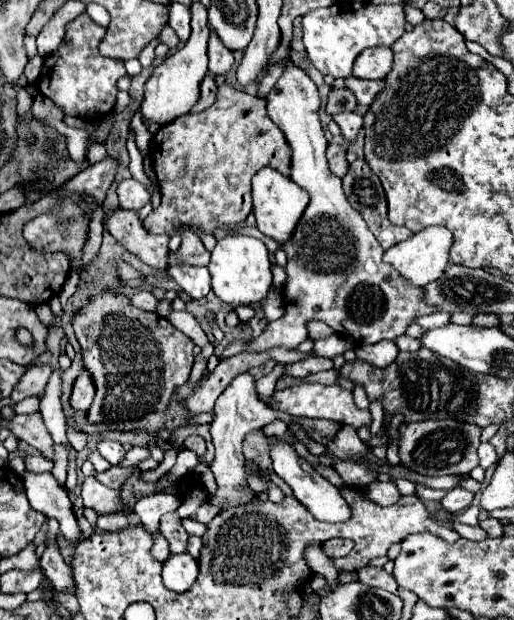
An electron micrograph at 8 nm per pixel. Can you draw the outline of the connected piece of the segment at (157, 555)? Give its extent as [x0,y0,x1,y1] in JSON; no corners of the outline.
[151,531,169,563]

